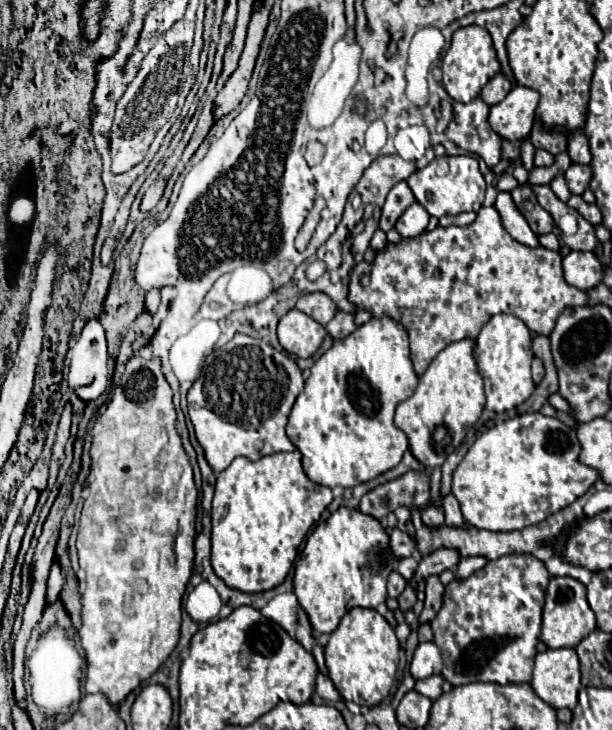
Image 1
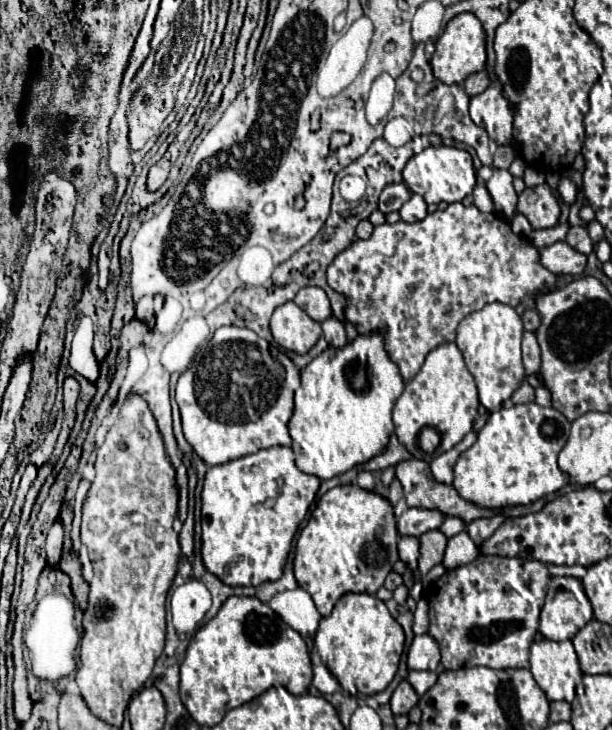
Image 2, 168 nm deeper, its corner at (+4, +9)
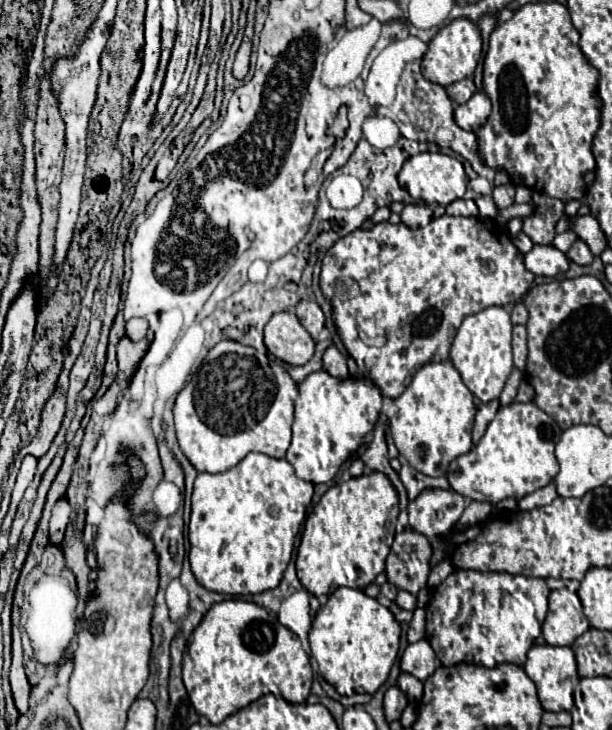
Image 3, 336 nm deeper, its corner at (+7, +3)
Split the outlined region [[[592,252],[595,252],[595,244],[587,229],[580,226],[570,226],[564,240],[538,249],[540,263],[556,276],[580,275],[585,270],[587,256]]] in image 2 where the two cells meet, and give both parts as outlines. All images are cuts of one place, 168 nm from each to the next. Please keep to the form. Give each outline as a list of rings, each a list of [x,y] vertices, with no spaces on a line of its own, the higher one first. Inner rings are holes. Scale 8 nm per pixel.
[[[570,226],[566,238],[564,238],[563,241],[583,255],[588,256],[590,253],[595,252],[595,244],[593,244],[592,239],[590,239],[587,229],[583,229],[580,226]]]
[[[563,240],[538,249],[538,253],[542,266],[556,276],[560,274],[578,276],[584,272],[587,264],[587,256]]]

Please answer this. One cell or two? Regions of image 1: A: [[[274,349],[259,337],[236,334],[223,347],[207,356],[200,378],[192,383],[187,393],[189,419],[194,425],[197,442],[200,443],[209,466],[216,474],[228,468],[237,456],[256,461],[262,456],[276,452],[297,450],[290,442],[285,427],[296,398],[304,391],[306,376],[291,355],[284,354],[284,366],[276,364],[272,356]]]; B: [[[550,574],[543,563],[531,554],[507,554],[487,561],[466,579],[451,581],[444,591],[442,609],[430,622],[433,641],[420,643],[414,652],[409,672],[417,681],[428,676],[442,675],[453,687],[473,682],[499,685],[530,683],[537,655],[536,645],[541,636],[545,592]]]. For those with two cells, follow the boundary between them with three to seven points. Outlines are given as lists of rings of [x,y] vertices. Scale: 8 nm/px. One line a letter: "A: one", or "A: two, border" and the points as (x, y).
A: one
B: two, border (433, 640), (442, 659), (441, 674)

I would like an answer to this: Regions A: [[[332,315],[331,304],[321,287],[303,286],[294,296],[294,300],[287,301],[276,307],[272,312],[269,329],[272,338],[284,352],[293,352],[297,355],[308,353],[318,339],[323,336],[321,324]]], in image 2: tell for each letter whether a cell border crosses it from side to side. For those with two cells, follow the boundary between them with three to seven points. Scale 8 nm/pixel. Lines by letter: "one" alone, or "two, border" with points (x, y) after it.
A: two, border (293, 302), (311, 318), (321, 323)

